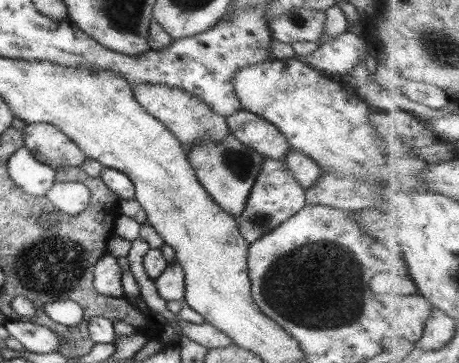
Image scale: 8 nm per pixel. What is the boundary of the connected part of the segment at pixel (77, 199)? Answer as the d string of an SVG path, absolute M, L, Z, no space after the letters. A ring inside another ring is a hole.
M53 181L51 188L45 192L45 198L56 209L69 216L75 216L88 205L89 189L83 183L76 181Z

